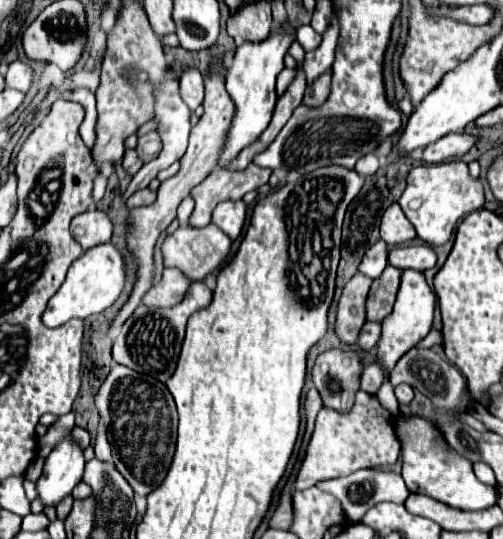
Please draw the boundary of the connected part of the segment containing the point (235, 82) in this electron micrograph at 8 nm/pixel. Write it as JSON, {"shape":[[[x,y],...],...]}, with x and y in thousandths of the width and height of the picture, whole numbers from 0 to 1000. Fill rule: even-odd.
{"shape":[[[569,48],[569,52],[545,52],[545,59],[525,78],[485,78],[481,85],[469,89],[461,122],[449,130],[449,141],[445,141],[445,160],[469,197],[469,208],[449,245],[449,263],[437,282],[429,315],[445,315],[461,297],[473,293],[473,286],[489,271],[509,263],[517,249],[533,237],[545,197],[549,197],[549,182],[553,182],[549,141],[565,126],[565,104],[581,74],[584,74],[584,56],[573,59],[573,48]]]}

